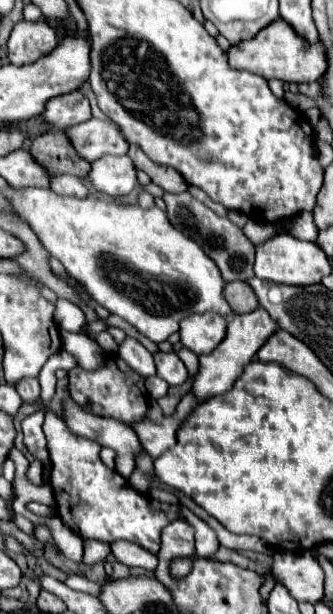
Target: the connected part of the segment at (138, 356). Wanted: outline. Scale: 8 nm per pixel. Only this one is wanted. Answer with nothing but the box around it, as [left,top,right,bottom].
[117,337,155,377]

